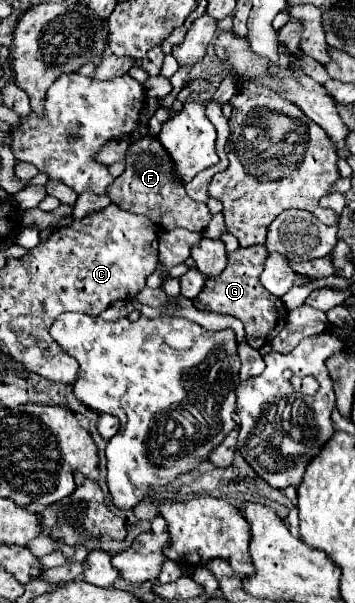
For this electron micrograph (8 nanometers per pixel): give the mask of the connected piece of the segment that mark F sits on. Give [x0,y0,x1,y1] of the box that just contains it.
[108,136,212,232]

